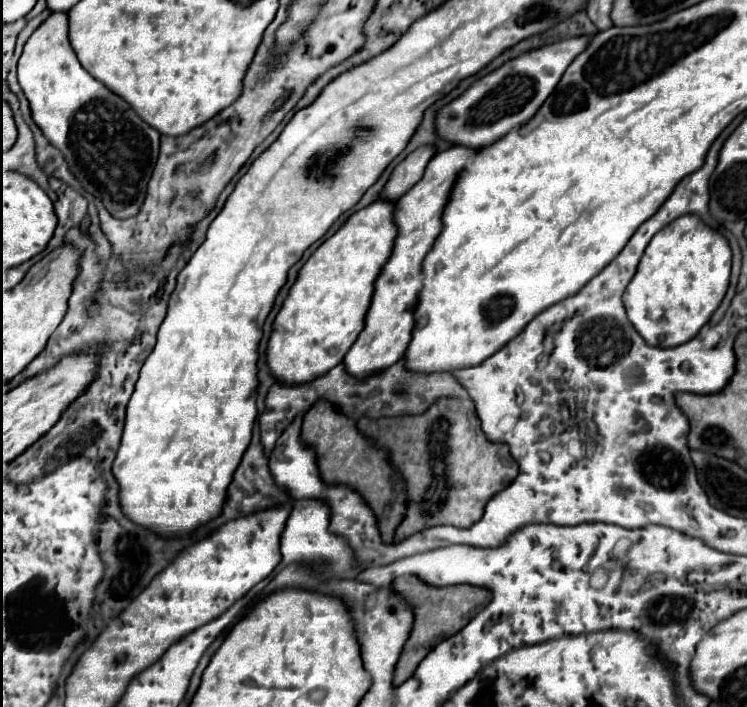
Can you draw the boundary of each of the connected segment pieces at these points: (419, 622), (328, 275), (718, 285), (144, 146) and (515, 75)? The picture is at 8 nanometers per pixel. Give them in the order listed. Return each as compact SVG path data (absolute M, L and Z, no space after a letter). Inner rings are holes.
M417 575L397 577L393 581L393 589L415 605L415 625L413 625L413 633L411 633L409 641L405 643L405 651L401 653L401 659L397 663L395 685L399 685L411 677L411 673L417 669L417 665L429 653L429 649L433 649L437 643L441 643L443 639L453 635L455 631L461 631L491 601L491 591L485 587L475 587L475 585L467 585L467 583L435 587L435 585L423 583Z
M375 199L371 205L355 211L335 235L315 249L309 261L301 267L299 279L291 287L289 297L285 299L273 323L273 333L267 347L267 363L277 379L283 379L283 383L307 383L307 379L315 379L315 375L323 375L323 371L329 371L335 367L335 363L343 361L345 353L365 327L365 315L375 291L375 279L391 257L395 237L395 203L387 199Z
M681 215L647 245L623 303L629 321L649 345L675 347L693 339L725 297L731 273L729 241L697 215Z
M51 13L27 39L17 63L17 77L31 105L33 121L49 143L65 155L69 169L83 187L99 197L111 215L119 219L133 217L145 199L147 181L159 155L161 133L139 119L125 99L81 67L69 45L65 13ZM113 167L121 167L115 175L125 179L107 179ZM99 173L103 177L95 177Z
M585 35L563 39L507 61L503 67L475 81L459 99L455 99L439 111L435 121L437 133L455 145L467 145L475 149L487 147L503 139L507 133L521 127L539 111L539 107L545 103L545 99L559 83L563 71L579 53L583 53L589 47L589 43L591 37Z

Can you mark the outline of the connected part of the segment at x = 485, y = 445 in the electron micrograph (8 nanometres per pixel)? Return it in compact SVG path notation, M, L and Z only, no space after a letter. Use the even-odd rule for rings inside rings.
M439 397L425 413L421 415L401 415L401 417L361 417L357 421L359 431L373 437L381 447L389 451L391 463L399 469L399 473L407 479L409 503L407 517L401 527L397 527L395 541L403 541L405 537L423 531L435 525L455 525L455 527L471 527L483 515L483 507L487 501L509 487L519 473L517 461L511 457L507 443L491 443L481 429L481 421L475 413L475 405L465 397Z

